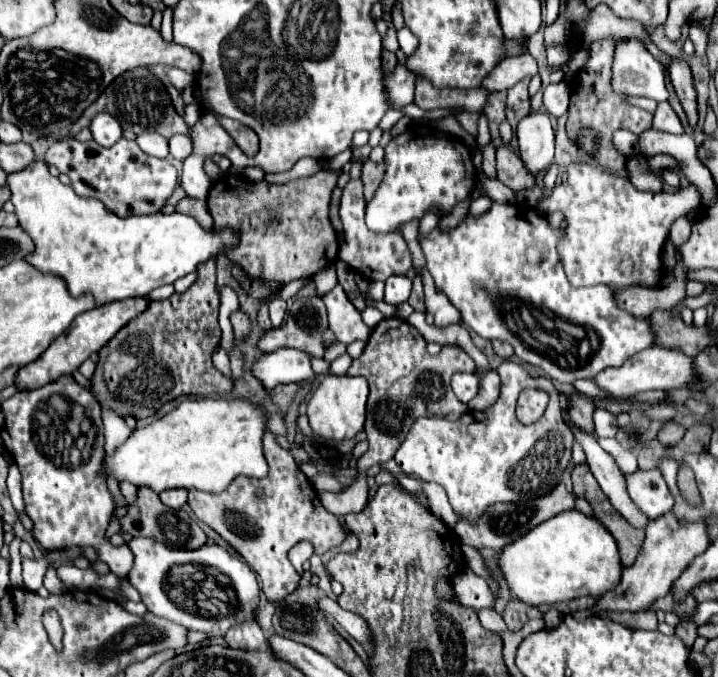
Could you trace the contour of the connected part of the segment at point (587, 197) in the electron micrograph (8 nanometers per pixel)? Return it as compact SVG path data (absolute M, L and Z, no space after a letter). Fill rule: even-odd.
M586 162L568 164L568 180L562 186L556 186L552 196L540 202L538 210L542 214L552 214L562 210L566 214L566 238L560 242L560 256L568 280L572 286L588 286L588 284L608 284L618 294L620 290L640 284L640 286L658 286L662 280L662 244L668 238L670 226L676 218L688 214L692 208L700 206L700 192L696 186L680 188L678 192L640 192L632 186L628 178L614 176L608 172L600 172L600 166Z

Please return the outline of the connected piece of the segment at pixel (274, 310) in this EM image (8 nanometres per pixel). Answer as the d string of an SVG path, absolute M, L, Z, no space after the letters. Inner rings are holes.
M272 300L268 306L270 306L270 320L272 320L272 326L274 326L274 328L282 326L284 316L286 316L286 302L284 302L284 300Z

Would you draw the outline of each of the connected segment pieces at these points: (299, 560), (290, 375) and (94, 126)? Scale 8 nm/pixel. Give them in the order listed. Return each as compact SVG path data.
M300 542L300 544L296 544L296 546L290 550L290 562L292 562L292 566L298 570L298 574L302 574L302 564L304 564L306 560L310 560L312 554L314 554L314 548L312 548L312 544L308 544L308 542Z
M280 348L276 352L262 354L252 364L252 374L270 392L278 384L302 382L314 376L310 366L310 356L306 352L296 352L294 348Z
M100 112L92 118L90 132L92 132L92 138L100 146L112 146L118 138L122 138L122 128L120 128L118 120L114 116L110 116L108 112Z

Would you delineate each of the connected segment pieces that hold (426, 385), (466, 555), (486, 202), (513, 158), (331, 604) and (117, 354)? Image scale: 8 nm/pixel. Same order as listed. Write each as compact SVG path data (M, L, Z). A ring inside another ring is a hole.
M384 318L370 334L370 340L360 358L352 362L346 376L364 376L370 386L368 406L366 406L366 434L368 434L368 452L358 460L358 478L354 484L338 494L324 492L320 500L328 512L336 516L346 516L350 512L362 512L368 504L368 484L366 470L372 464L382 464L394 458L396 450L410 432L410 424L422 416L440 416L440 418L460 418L468 412L468 406L458 402L450 388L450 376L454 372L474 372L474 360L460 348L444 346L438 356L426 352L426 340L422 334L400 318Z
M464 544L460 546L460 550L462 550L462 560L466 562L466 566L468 566L470 570L474 570L476 574L480 574L480 576L490 584L490 590L498 594L498 586L488 578L488 572L486 572L486 568L484 568L484 562L482 562L482 556L478 554L478 550L474 550L474 548L470 548L470 546L464 546Z
M480 196L472 202L468 215L478 217L482 212L487 211L491 206L491 198L488 196Z
M508 146L496 148L496 176L500 182L504 182L514 192L532 188L536 184L536 180L532 180L532 176L528 176L526 168L522 166L520 156Z
M320 598L318 600L318 610L328 612L352 638L356 638L360 644L370 644L370 636L368 636L368 626L364 624L364 620L360 620L360 616L352 616L352 612L344 612L338 602L330 600L330 598Z
M208 260L208 264L200 264L198 280L184 294L174 292L168 300L152 302L144 314L128 322L100 350L100 362L92 378L92 392L98 398L98 402L110 406L118 416L126 414L134 418L148 418L154 416L162 404L184 394L194 394L194 396L230 394L232 380L226 378L222 372L218 372L210 360L212 352L220 344L218 308L220 308L220 298L216 290L216 262Z

